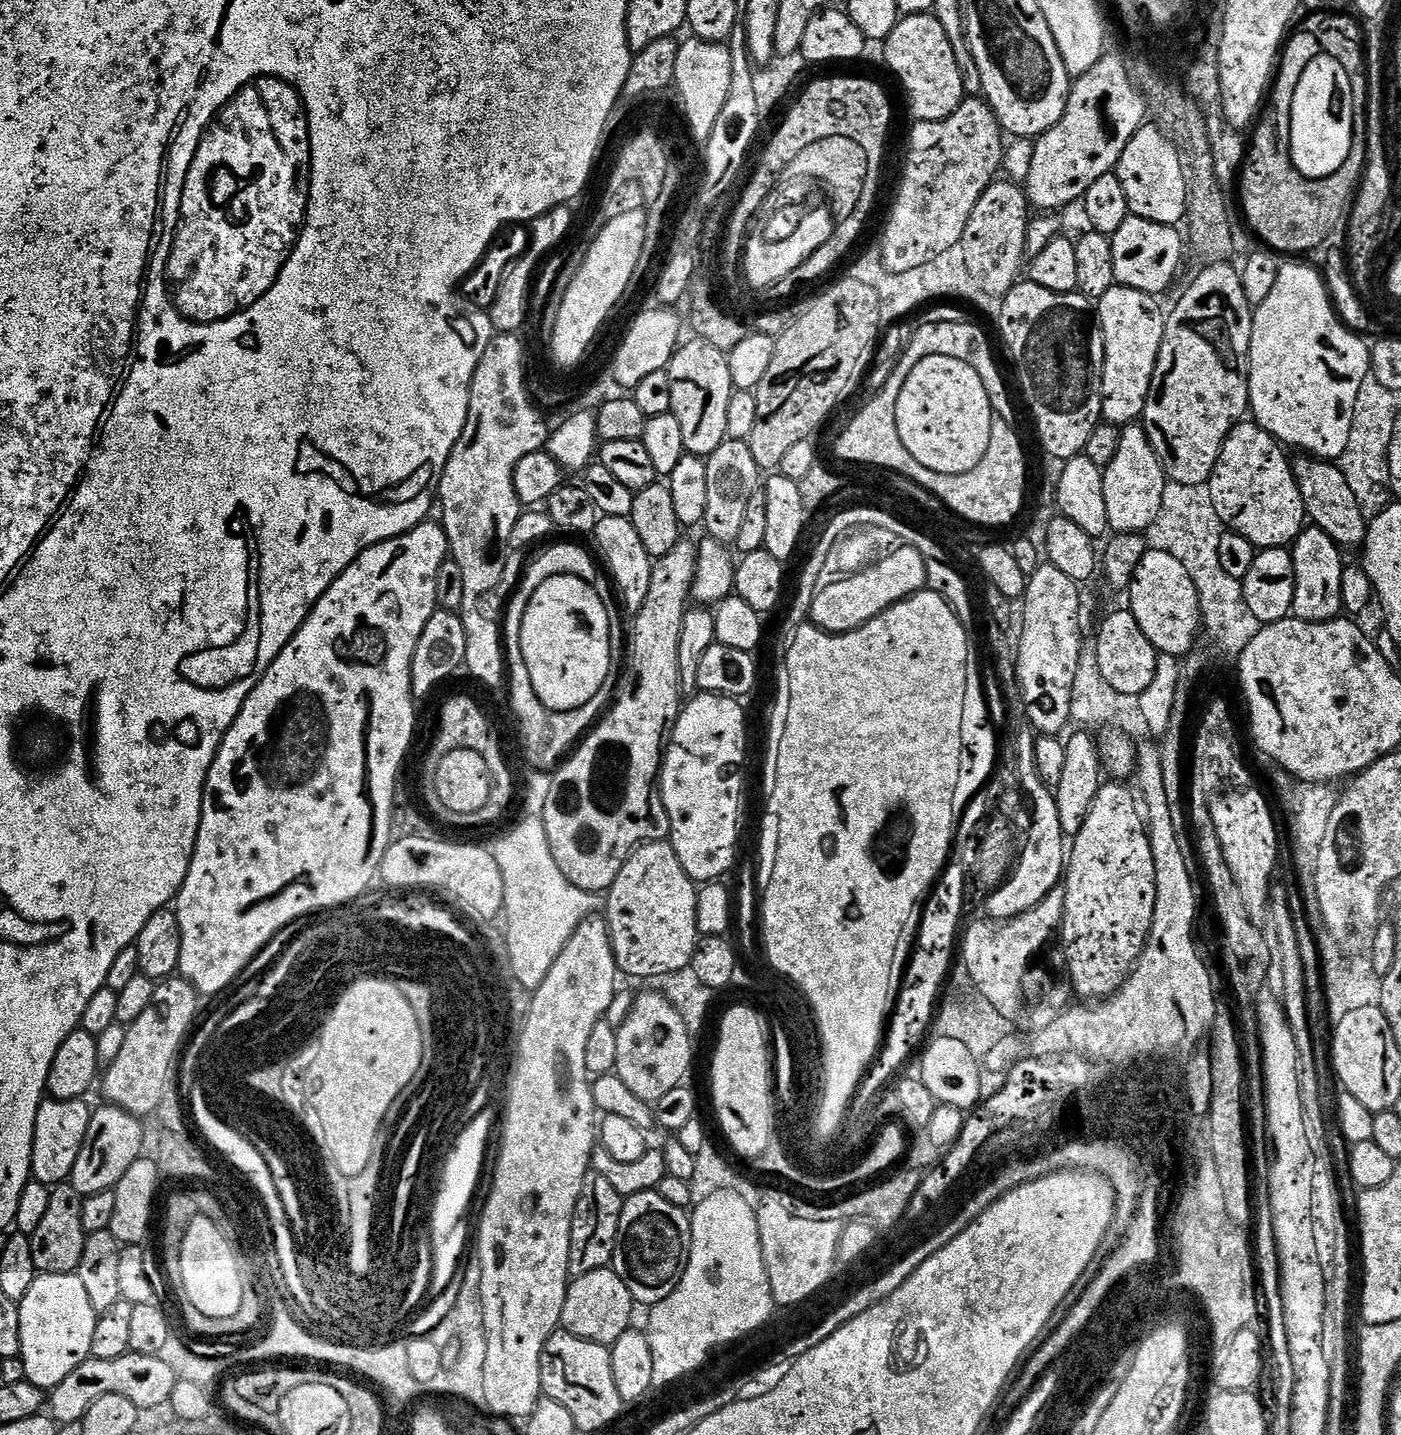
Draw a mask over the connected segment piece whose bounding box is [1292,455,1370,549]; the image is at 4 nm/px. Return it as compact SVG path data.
M1297 455L1293 459L1292 469L1298 479L1298 486L1301 487L1305 515L1321 526L1342 548L1354 548L1362 543L1365 545L1370 536L1368 518L1362 514L1346 478L1342 477L1340 467L1323 465L1322 462Z

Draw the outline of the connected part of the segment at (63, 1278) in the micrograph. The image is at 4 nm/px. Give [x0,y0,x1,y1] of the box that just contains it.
[19,1275,98,1390]

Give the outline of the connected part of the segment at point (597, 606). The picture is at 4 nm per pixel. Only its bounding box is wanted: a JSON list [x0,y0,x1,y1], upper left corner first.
[521,576,614,712]

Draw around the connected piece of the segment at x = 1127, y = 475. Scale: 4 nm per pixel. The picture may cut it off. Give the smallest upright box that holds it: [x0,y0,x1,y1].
[1106,439,1166,536]

